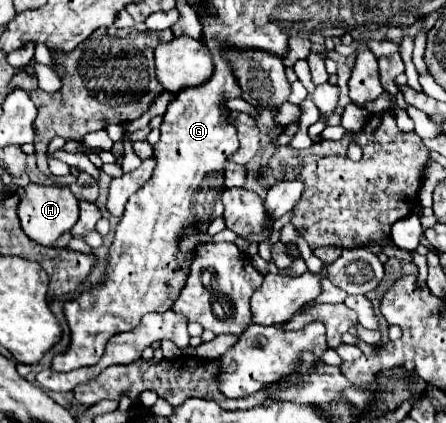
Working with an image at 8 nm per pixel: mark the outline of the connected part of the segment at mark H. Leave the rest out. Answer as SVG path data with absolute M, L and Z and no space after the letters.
M29 183L25 187L25 193L23 193L23 199L19 203L19 219L21 219L21 229L25 231L25 235L29 239L33 239L35 243L43 245L43 247L53 247L55 241L73 229L73 225L77 223L79 219L79 205L77 205L77 199L75 195L67 189L67 187L55 187L55 185L35 185L35 183Z

